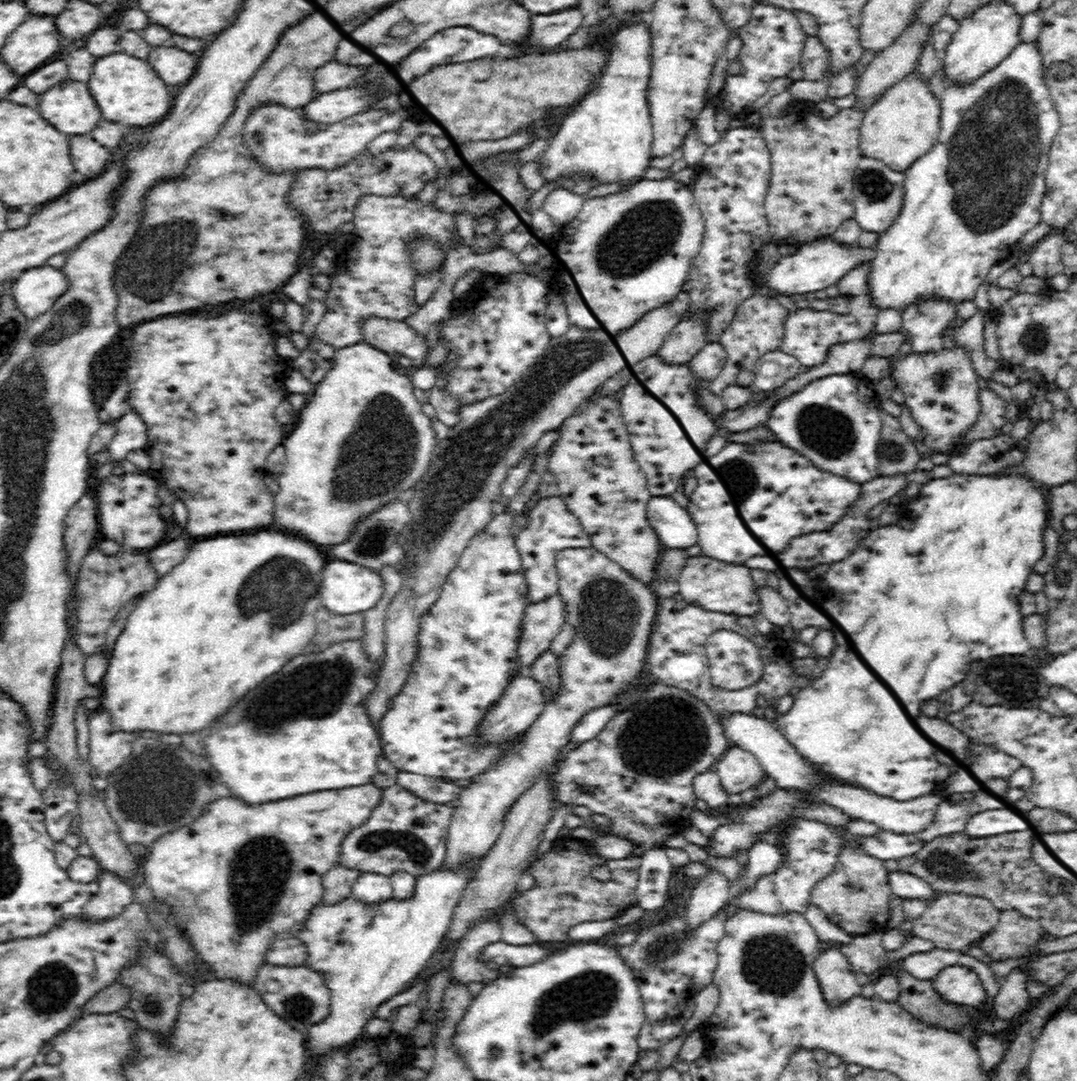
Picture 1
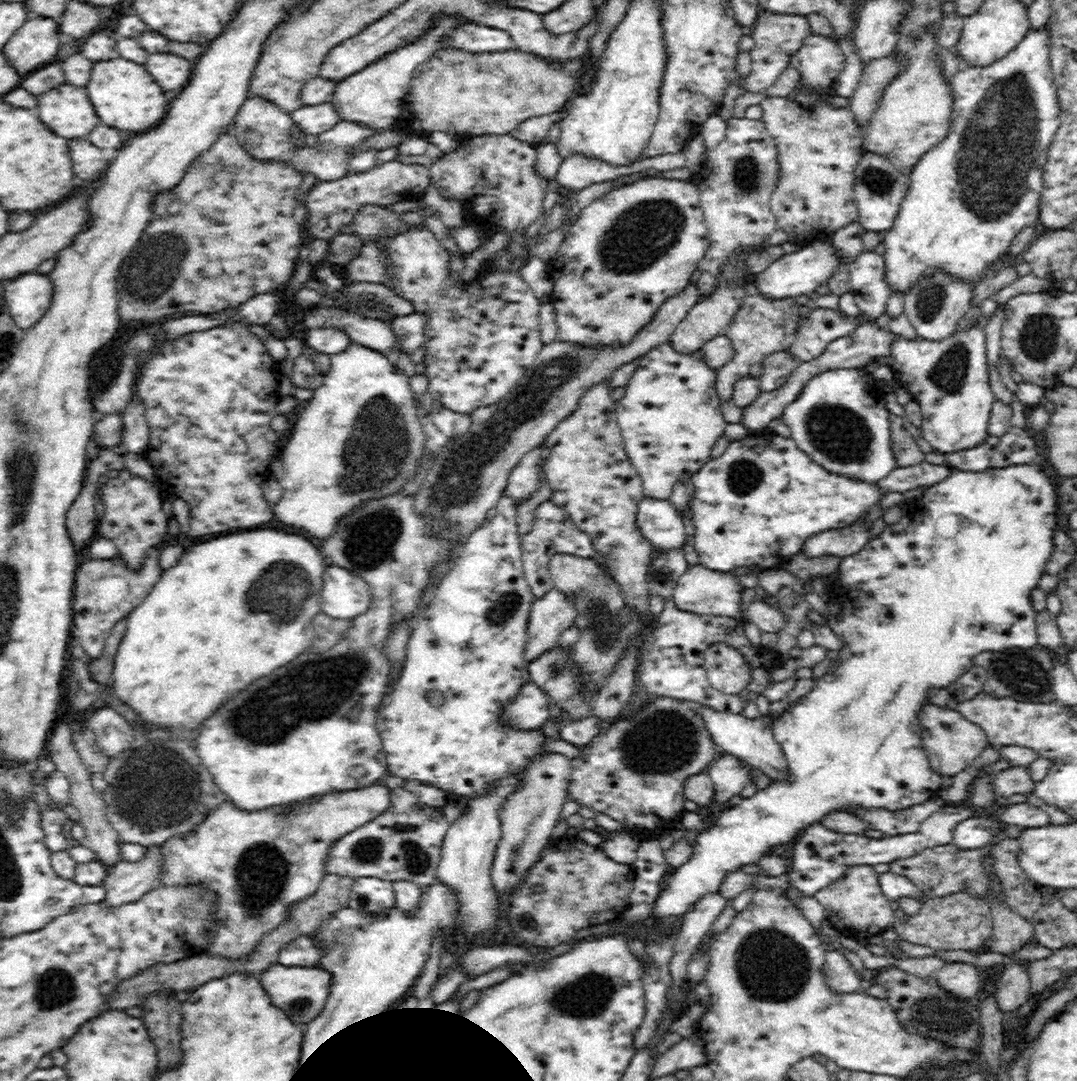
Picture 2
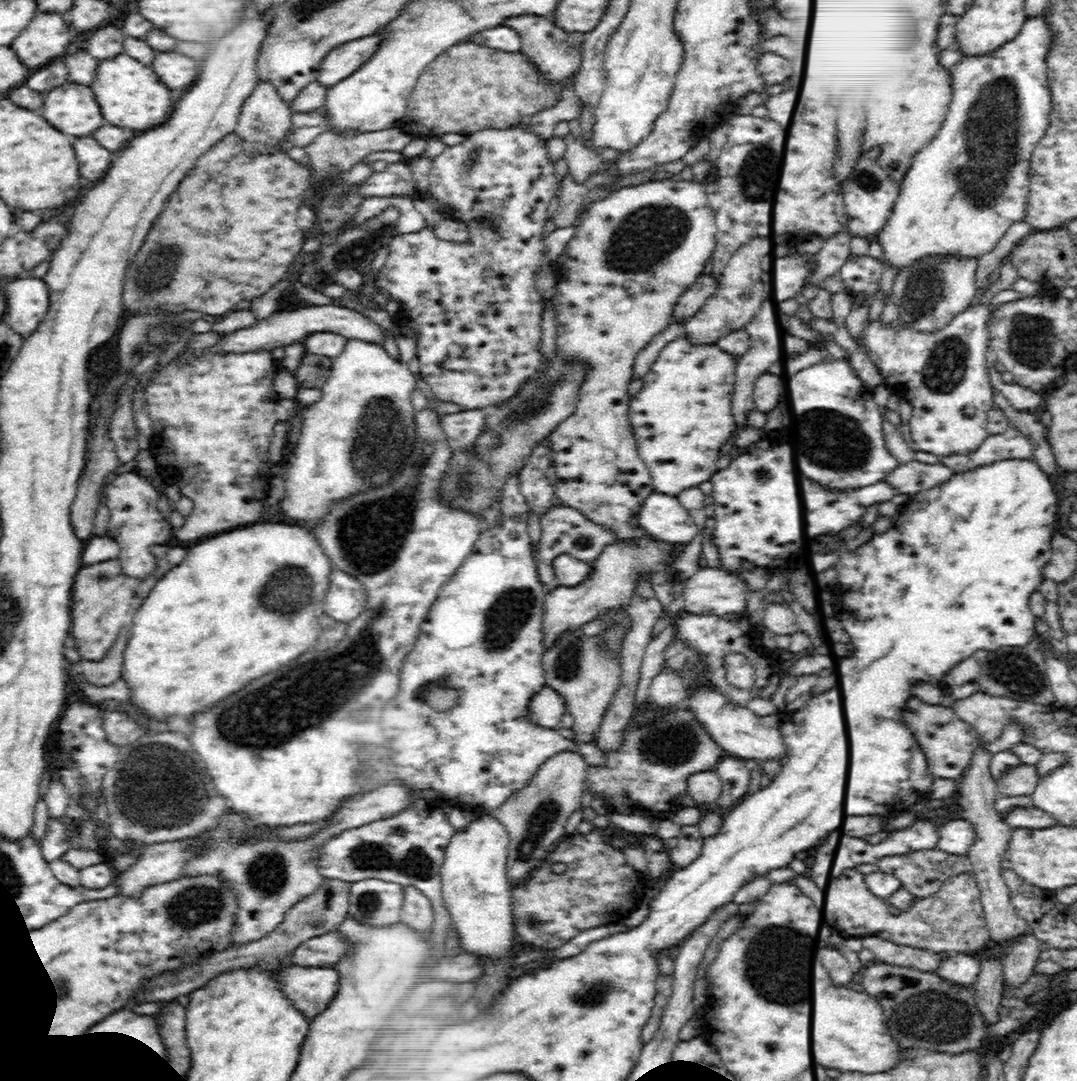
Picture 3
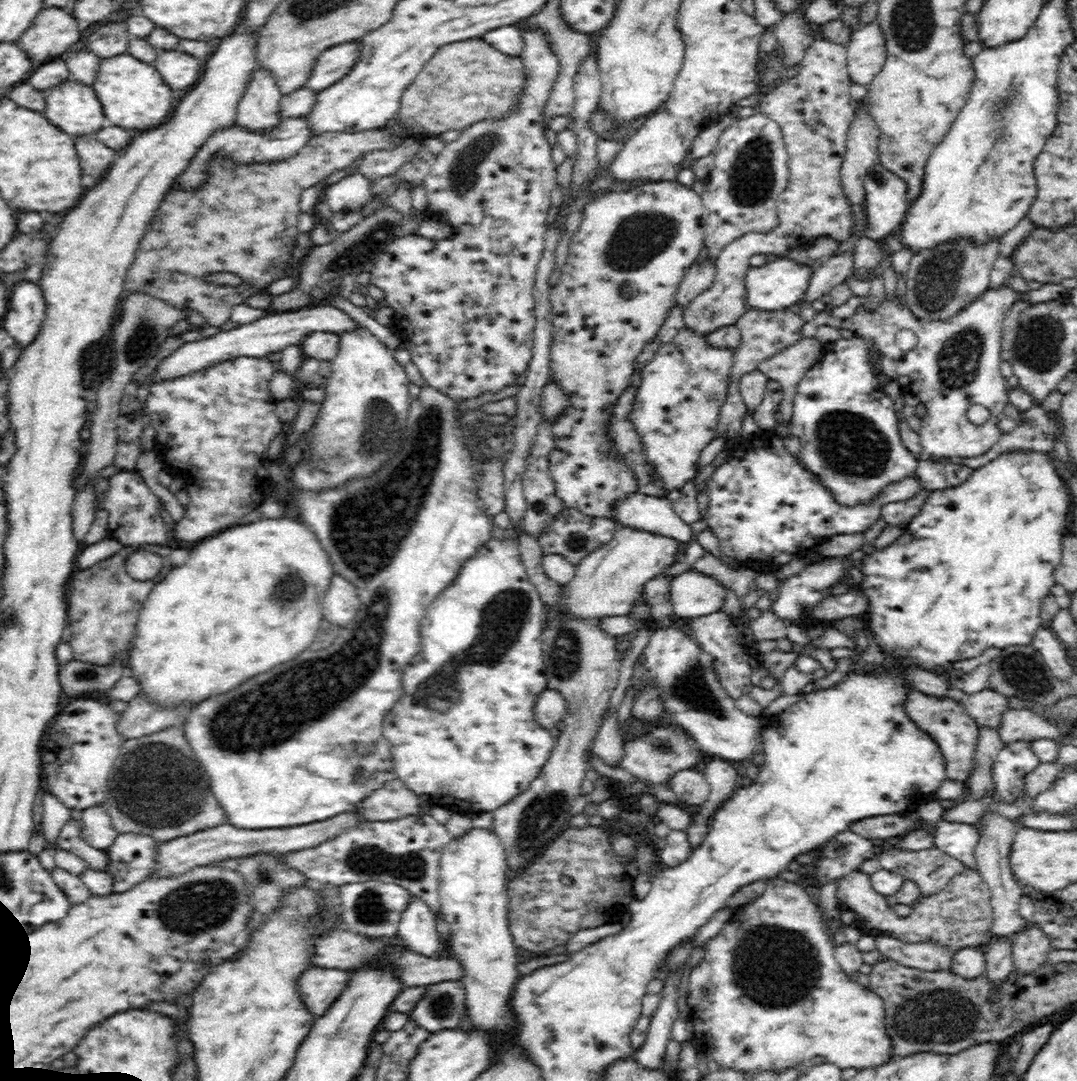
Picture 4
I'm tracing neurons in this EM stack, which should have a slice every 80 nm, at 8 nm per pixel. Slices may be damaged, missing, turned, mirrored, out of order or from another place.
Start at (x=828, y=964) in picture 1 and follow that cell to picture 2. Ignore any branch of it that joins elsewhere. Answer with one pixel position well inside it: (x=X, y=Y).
(x=841, y=976)

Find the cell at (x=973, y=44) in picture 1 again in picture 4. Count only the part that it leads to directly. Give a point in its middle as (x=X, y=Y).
(x=1012, y=10)

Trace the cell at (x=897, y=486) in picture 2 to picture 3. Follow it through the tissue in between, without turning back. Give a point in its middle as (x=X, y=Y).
(x=911, y=477)

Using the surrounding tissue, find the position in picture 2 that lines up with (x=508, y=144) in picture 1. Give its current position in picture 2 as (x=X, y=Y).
(x=514, y=139)

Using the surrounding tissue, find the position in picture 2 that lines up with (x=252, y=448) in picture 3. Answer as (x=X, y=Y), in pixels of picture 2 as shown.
(x=251, y=448)

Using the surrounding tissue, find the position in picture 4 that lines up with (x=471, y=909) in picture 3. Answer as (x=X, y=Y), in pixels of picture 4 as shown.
(x=466, y=909)

